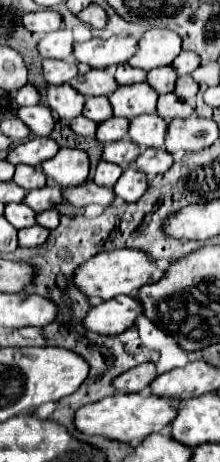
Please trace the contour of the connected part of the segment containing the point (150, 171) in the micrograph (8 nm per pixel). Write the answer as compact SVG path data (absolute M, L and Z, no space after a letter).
M147 147L143 149L143 153L137 157L135 167L143 173L147 173L149 177L165 173L169 167L173 165L173 155L167 149L155 149L155 147Z

